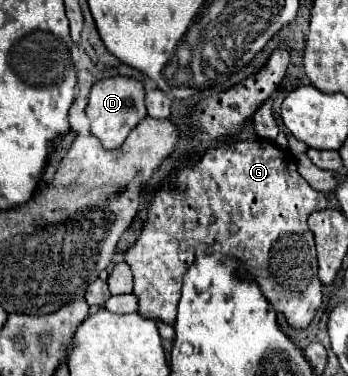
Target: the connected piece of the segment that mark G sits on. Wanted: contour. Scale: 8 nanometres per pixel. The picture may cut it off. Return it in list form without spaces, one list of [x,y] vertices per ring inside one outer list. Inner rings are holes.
[[[236,141],[232,145],[218,145],[202,155],[196,167],[178,171],[176,189],[162,189],[150,203],[148,221],[126,253],[126,263],[134,275],[134,297],[138,299],[138,313],[144,319],[174,325],[176,307],[180,301],[182,275],[198,255],[224,253],[240,261],[238,277],[254,279],[262,289],[270,307],[284,315],[294,329],[306,329],[322,305],[322,283],[318,279],[318,263],[314,249],[314,235],[308,227],[308,215],[326,209],[326,197],[314,191],[296,171],[292,153],[276,147],[272,141]]]

